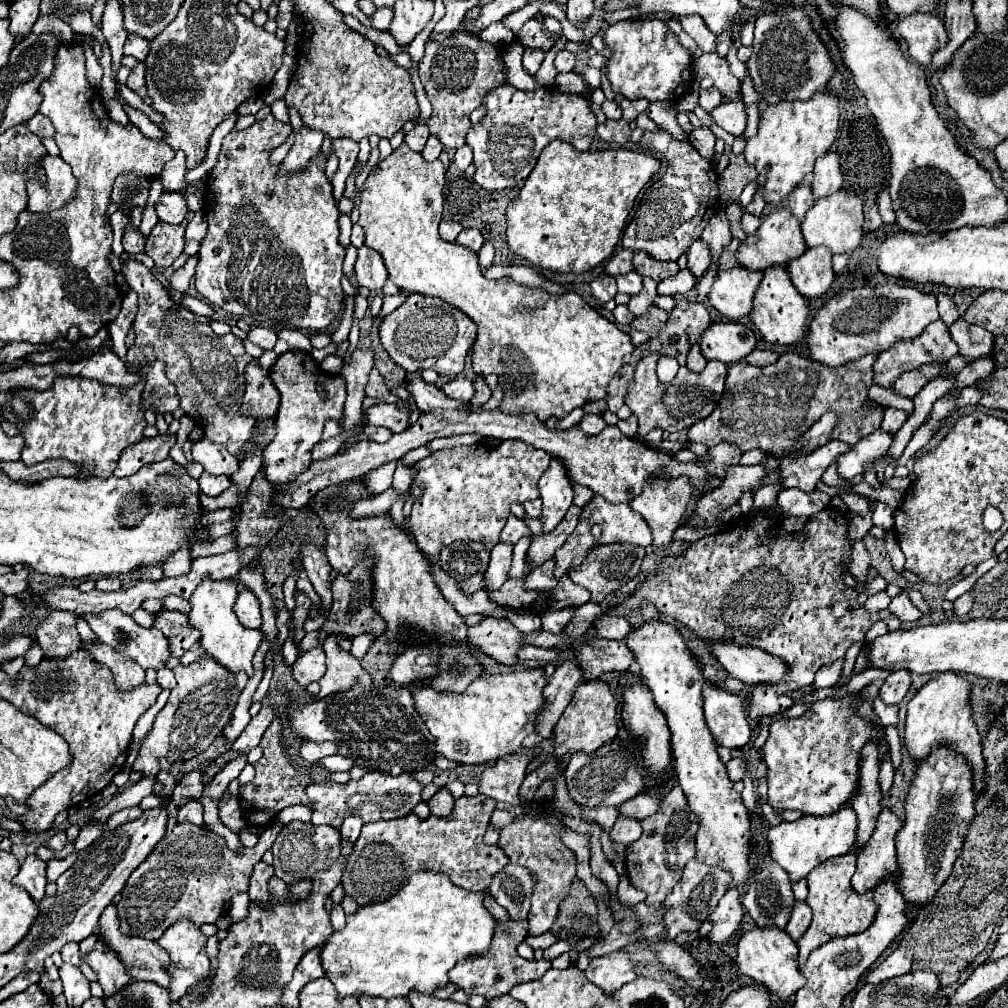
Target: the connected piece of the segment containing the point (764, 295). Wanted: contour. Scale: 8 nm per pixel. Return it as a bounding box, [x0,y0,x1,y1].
[750,265,808,345]

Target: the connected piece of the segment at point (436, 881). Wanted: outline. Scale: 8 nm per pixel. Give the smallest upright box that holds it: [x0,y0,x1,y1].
[322,871,496,999]

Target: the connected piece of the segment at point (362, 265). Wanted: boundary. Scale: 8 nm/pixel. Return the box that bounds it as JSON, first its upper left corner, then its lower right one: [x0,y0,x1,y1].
[356,247,388,291]

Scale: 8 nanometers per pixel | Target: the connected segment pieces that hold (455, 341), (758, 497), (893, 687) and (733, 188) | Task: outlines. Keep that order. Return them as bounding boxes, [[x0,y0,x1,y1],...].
[[380,295,476,377],[754,483,782,509],[880,671,912,705],[718,154,758,203]]

